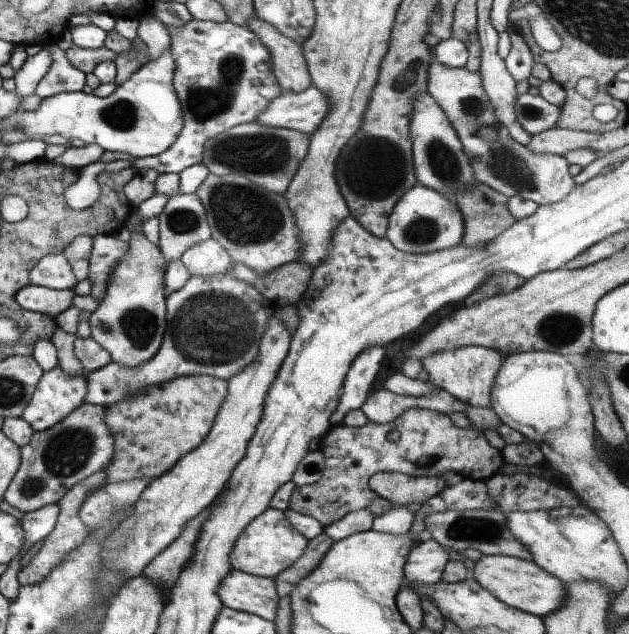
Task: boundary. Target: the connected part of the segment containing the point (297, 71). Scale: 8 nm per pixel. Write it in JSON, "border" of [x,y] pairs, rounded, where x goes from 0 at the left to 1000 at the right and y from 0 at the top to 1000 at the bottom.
{"border":[[[404,27],[388,38],[428,77],[431,112],[447,144],[477,147],[494,136],[479,73],[442,54],[429,38]]]}

